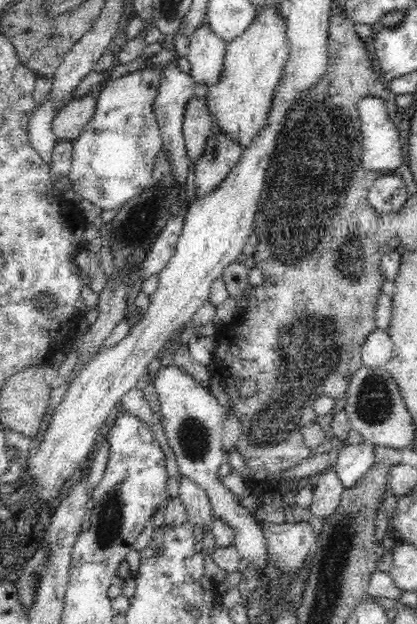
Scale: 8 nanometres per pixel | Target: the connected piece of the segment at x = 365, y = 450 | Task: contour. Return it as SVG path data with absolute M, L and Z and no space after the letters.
M367 441L346 444L338 453L334 471L346 488L353 488L375 461L375 445Z

